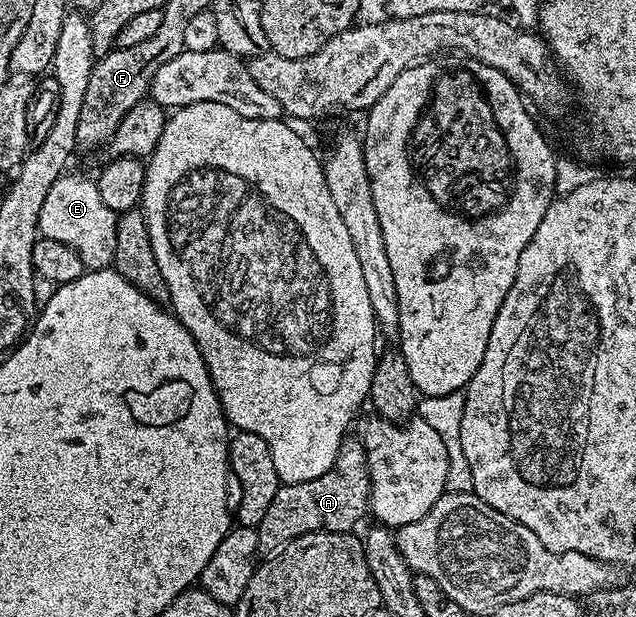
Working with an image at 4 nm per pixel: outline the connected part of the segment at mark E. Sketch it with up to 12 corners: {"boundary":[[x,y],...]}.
{"boundary":[[62,173],[37,232],[108,269],[119,214],[96,180]]}

